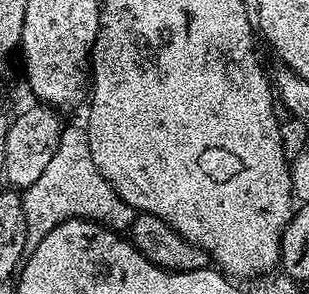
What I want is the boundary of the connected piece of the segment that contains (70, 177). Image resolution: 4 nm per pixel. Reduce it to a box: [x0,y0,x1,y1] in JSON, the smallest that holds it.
[21,124,135,250]

